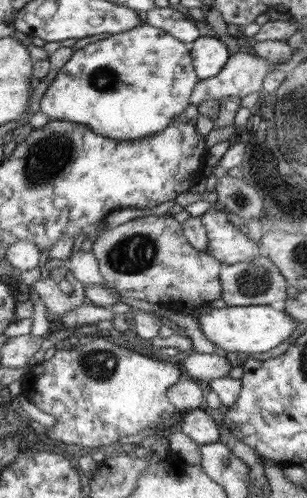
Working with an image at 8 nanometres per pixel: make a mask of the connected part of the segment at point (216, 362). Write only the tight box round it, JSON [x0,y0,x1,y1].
[178,351,233,383]

